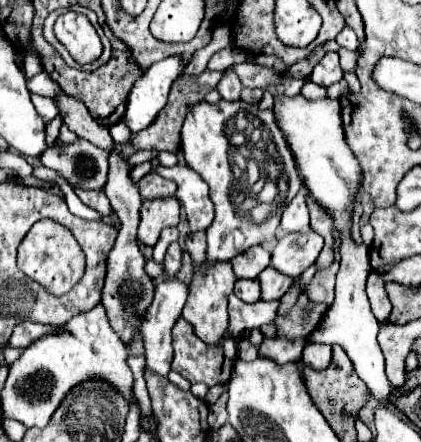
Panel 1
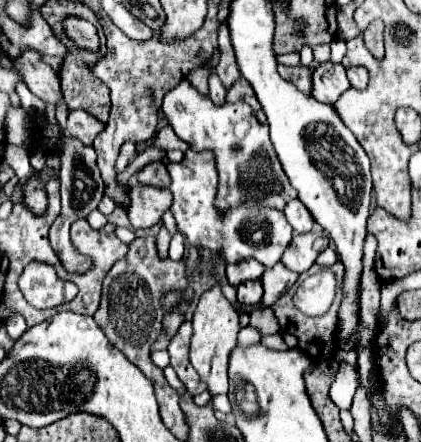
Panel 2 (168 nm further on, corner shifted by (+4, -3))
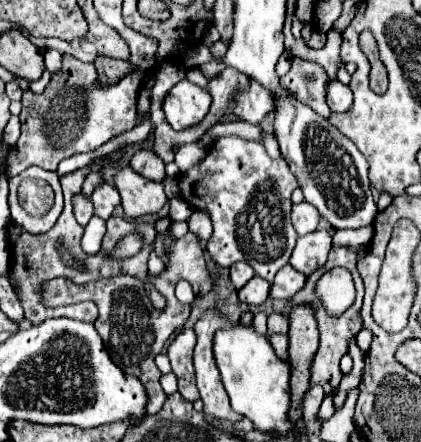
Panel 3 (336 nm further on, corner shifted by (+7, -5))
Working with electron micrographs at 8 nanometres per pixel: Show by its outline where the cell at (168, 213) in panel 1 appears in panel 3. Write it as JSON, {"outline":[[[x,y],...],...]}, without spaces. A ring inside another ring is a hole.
{"outline":[[[122,168],[114,176],[116,188],[122,196],[122,208],[128,218],[140,218],[144,214],[156,214],[166,202],[164,186],[136,174],[132,168]]]}

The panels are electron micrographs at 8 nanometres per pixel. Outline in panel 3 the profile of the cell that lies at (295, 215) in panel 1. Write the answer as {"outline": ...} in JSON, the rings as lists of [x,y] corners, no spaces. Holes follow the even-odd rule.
{"outline":[[[300,202],[292,206],[292,224],[298,236],[314,232],[318,228],[318,222],[320,222],[320,214],[308,202]]]}

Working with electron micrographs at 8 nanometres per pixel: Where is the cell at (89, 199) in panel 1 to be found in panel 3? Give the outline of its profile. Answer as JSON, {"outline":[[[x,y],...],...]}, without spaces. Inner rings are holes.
{"outline":[[[102,184],[92,192],[92,202],[94,202],[94,210],[96,216],[100,218],[110,218],[116,204],[120,204],[120,194],[116,192],[114,186],[110,184]]]}

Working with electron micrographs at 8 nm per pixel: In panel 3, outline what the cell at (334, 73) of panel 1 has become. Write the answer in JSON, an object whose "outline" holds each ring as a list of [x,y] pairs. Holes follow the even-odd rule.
{"outline":[[[330,80],[326,86],[326,102],[332,112],[346,112],[352,106],[352,90],[338,80]]]}

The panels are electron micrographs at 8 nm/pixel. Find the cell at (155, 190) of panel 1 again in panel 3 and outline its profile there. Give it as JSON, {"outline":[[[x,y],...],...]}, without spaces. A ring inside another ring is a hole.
{"outline":[[[152,150],[136,152],[130,160],[130,166],[132,166],[134,172],[138,172],[140,176],[144,176],[148,180],[154,180],[154,182],[162,182],[166,178],[164,162],[160,158],[156,158]]]}

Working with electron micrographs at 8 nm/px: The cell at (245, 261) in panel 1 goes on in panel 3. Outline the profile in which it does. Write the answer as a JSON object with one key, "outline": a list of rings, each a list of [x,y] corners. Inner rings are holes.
{"outline":[[[236,262],[230,266],[230,280],[236,290],[240,290],[252,278],[254,278],[254,270],[248,262]]]}

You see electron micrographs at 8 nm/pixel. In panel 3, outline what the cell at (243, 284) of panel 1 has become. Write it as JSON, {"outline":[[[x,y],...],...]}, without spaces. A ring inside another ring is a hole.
{"outline":[[[254,276],[244,288],[238,290],[238,298],[240,302],[246,302],[250,306],[260,306],[268,298],[268,290],[270,290],[270,284],[260,276]]]}

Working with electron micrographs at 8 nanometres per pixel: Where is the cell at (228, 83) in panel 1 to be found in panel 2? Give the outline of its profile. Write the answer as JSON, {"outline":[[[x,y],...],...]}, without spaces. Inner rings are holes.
{"outline":[[[225,22],[219,24],[219,50],[221,50],[221,62],[215,68],[215,72],[221,78],[223,86],[229,88],[241,74],[239,74],[239,68],[235,62],[235,52],[233,52],[231,40],[229,40],[229,28]]]}

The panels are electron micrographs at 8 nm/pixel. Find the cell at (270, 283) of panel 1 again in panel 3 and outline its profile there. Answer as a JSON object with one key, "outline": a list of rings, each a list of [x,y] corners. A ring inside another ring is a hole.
{"outline":[[[286,264],[284,268],[280,268],[280,272],[276,274],[276,278],[270,286],[270,298],[288,300],[304,286],[304,282],[306,282],[306,276],[300,274],[298,270],[294,270],[290,264]]]}

